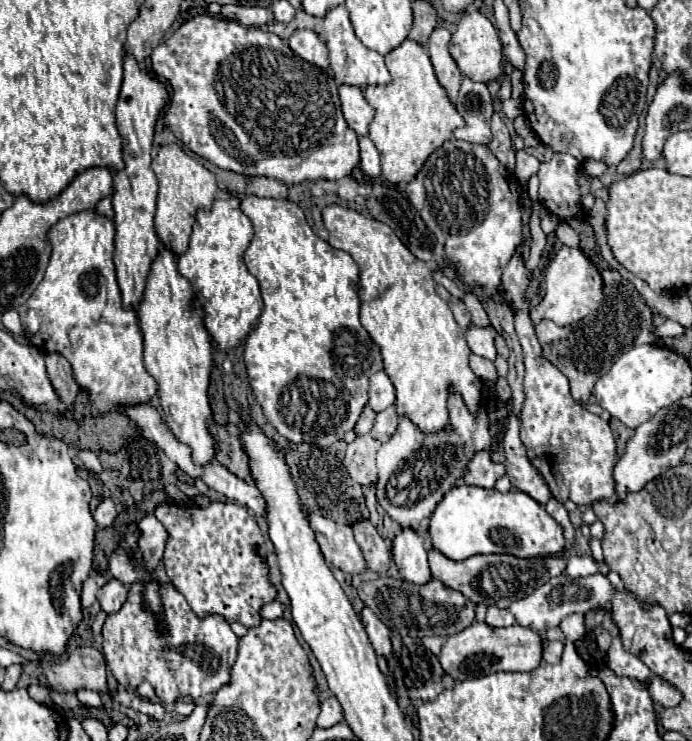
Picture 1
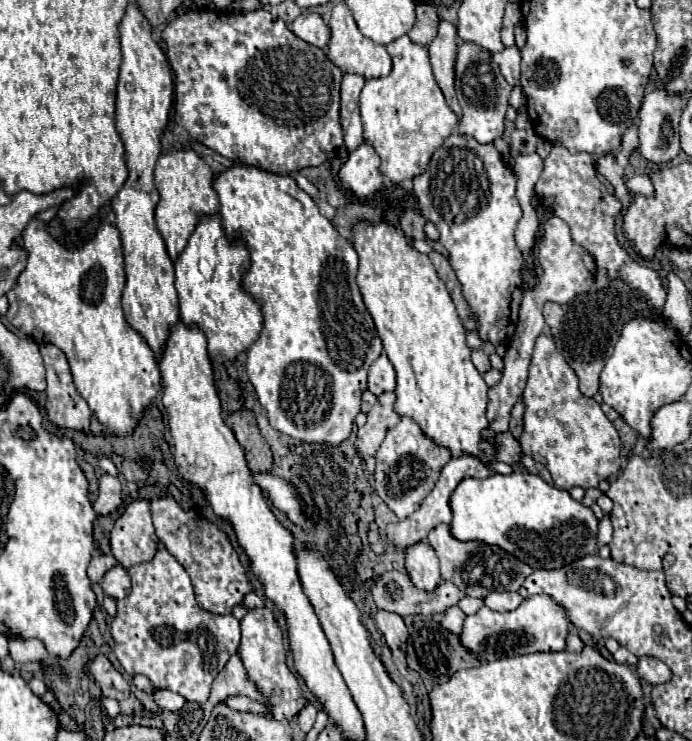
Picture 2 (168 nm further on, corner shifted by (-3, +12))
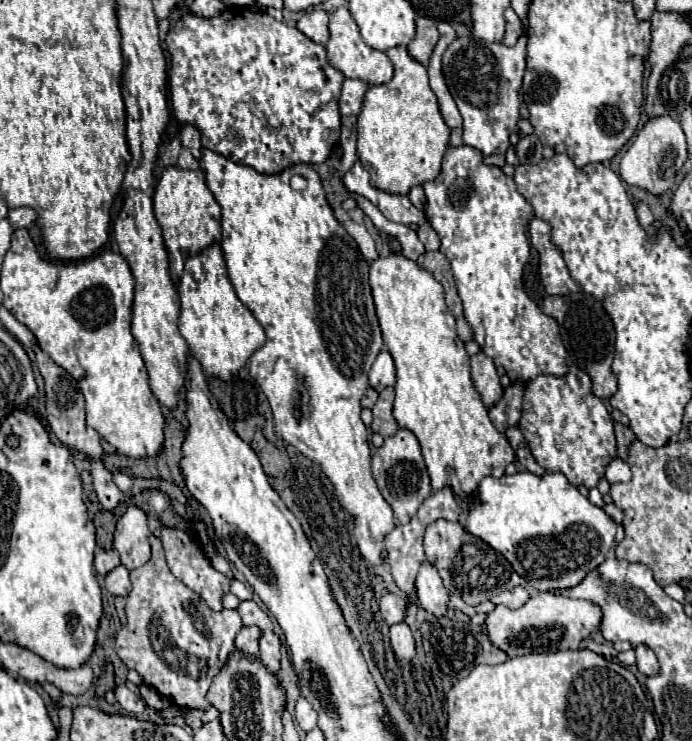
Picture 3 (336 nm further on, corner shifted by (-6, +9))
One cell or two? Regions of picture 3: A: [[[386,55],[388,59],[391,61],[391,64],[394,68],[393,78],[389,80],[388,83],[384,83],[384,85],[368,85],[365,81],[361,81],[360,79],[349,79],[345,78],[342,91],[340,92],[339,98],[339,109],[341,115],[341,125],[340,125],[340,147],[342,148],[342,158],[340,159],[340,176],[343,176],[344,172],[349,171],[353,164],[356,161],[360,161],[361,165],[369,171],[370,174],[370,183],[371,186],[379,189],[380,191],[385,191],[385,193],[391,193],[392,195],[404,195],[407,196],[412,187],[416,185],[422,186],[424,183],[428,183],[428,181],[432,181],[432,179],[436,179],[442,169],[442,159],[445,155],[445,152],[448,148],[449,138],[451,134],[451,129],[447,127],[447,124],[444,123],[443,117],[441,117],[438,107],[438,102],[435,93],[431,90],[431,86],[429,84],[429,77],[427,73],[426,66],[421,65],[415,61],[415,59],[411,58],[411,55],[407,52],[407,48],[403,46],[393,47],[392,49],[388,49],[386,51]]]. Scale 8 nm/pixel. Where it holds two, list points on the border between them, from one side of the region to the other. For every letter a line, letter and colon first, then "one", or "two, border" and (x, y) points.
A: two, border (369, 85), (364, 93), (355, 125), (358, 159)

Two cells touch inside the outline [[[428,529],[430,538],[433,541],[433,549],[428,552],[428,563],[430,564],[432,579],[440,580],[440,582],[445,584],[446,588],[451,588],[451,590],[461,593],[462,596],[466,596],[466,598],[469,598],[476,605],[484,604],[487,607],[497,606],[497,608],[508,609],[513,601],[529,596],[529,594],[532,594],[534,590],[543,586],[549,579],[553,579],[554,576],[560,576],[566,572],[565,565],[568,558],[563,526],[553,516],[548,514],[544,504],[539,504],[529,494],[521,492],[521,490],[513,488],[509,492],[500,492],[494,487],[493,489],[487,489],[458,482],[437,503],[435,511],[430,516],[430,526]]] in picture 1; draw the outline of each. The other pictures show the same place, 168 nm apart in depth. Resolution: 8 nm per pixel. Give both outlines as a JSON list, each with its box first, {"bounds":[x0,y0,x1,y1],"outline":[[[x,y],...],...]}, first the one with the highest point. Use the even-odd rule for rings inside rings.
[{"bounds":[428,482,567,561],"outline":[[[458,482],[437,503],[428,529],[432,547],[450,560],[461,561],[479,554],[507,554],[530,559],[567,553],[563,526],[548,514],[544,504],[514,488],[500,492],[494,487],[487,489]]]},{"bounds":[428,548,567,609],"outline":[[[435,548],[428,552],[432,579],[440,580],[446,588],[461,593],[462,596],[466,596],[476,605],[497,606],[501,609],[508,609],[513,601],[529,596],[549,579],[565,573],[567,560],[567,553],[563,553],[562,556],[558,557],[534,557],[530,559],[517,558],[507,554],[479,554],[456,561],[450,560]]]}]

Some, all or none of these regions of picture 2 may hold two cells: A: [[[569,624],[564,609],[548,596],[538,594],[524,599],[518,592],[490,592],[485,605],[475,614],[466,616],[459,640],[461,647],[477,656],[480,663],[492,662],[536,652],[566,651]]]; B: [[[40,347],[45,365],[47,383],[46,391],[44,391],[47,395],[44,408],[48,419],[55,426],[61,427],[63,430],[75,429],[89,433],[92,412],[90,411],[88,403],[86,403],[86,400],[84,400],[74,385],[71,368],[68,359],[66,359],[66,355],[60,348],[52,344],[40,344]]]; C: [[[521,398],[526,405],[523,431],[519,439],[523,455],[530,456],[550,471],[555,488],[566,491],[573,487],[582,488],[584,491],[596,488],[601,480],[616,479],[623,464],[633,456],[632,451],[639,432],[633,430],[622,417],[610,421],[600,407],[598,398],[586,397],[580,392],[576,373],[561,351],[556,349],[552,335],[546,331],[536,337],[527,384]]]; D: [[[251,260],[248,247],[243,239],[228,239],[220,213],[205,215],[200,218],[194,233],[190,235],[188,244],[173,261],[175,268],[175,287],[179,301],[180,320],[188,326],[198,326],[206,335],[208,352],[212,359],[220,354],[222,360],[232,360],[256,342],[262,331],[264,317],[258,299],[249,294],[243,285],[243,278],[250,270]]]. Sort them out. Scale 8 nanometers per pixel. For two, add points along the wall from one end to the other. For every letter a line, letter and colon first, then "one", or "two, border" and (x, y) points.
A: two, border (524, 599), (518, 607), (509, 611), (496, 611), (485, 605)
B: one
C: two, border (613, 421), (613, 426), (620, 441), (619, 455), (622, 464)
D: one

